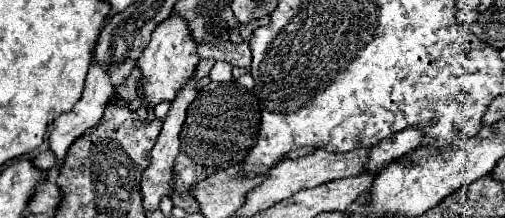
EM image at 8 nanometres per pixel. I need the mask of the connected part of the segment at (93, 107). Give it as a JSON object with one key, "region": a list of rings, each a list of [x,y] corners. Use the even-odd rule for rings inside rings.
{"region":[[[91,65],[89,73],[87,73],[87,81],[85,81],[81,99],[73,105],[71,111],[61,113],[61,115],[53,121],[53,127],[51,127],[49,151],[55,155],[55,167],[57,167],[57,169],[63,165],[69,147],[71,147],[87,129],[91,129],[93,125],[97,125],[97,121],[101,121],[103,111],[105,111],[107,97],[109,97],[109,93],[113,93],[113,91],[115,91],[115,89],[113,89],[113,85],[109,85],[109,75],[105,73],[105,69],[101,69],[99,65]]]}

